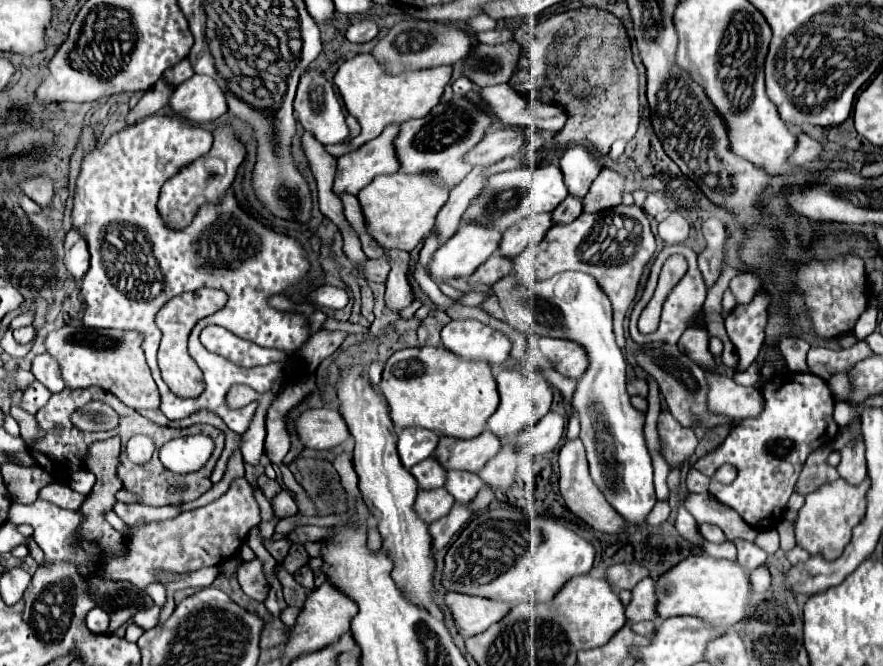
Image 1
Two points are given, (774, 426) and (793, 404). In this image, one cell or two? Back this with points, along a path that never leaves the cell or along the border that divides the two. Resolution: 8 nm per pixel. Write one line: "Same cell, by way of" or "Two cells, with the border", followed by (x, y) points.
Same cell, by way of (781, 414)

